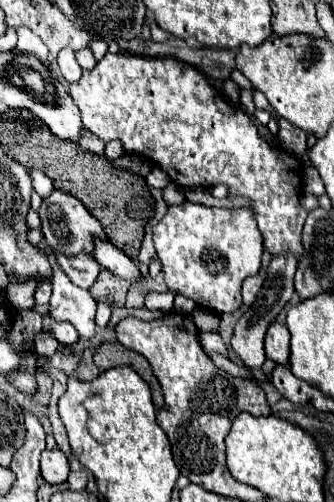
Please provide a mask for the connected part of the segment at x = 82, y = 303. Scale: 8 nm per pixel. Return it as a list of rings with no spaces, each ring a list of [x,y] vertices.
[[[39,244],[41,250],[49,256],[49,262],[53,264],[53,294],[49,300],[49,316],[57,322],[69,322],[75,326],[81,338],[91,338],[95,332],[95,312],[97,302],[89,294],[89,290],[77,288],[55,264],[55,252]]]

